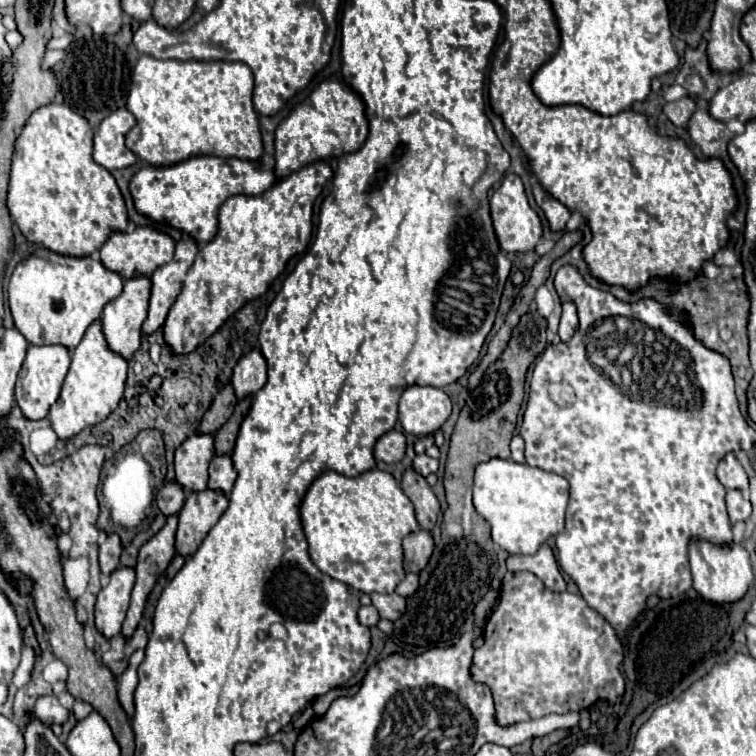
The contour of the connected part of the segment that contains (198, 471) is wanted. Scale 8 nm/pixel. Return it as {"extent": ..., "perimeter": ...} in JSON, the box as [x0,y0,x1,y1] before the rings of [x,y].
{"extent":[174,434,214,492],"perimeter":[[[192,434],[178,448],[174,456],[176,482],[184,486],[186,492],[196,492],[196,488],[206,488],[208,484],[208,462],[214,456],[214,436],[212,434]]]}

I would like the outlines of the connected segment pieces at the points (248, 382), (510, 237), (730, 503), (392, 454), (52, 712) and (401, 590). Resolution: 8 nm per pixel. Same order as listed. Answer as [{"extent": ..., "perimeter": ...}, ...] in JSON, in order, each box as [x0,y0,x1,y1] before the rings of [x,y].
[{"extent":[232,350,266,398],"perimeter":[[[250,350],[246,352],[232,374],[232,386],[236,390],[238,398],[256,394],[264,384],[266,384],[266,360],[260,350]]]},{"extent":[490,174,542,252],"perimeter":[[[508,174],[504,178],[502,186],[490,198],[490,214],[492,214],[496,238],[498,238],[502,250],[506,250],[506,252],[532,252],[534,250],[534,246],[538,244],[538,240],[542,236],[542,220],[530,208],[520,176]]]},{"extent":[726,490,752,524],"perimeter":[[[740,490],[726,492],[726,506],[728,506],[728,516],[730,516],[732,524],[736,524],[738,520],[748,520],[752,514],[750,500],[746,500]]]},{"extent":[374,430,406,464],"perimeter":[[[390,430],[378,438],[378,442],[374,446],[374,458],[382,460],[386,464],[392,464],[404,456],[404,450],[406,450],[404,434],[398,430]]]},{"extent":[34,696,70,726],"perimeter":[[[40,696],[38,700],[36,700],[36,706],[34,706],[34,716],[40,720],[40,722],[44,722],[46,726],[50,726],[50,724],[64,724],[66,720],[68,720],[68,716],[70,716],[70,710],[66,710],[62,704],[60,704],[60,700],[58,700],[58,696]]]},{"extent":[396,572,418,596],"perimeter":[[[408,572],[408,574],[404,576],[404,580],[396,586],[396,594],[400,594],[400,596],[410,596],[410,594],[416,592],[416,588],[418,588],[418,574]]]}]

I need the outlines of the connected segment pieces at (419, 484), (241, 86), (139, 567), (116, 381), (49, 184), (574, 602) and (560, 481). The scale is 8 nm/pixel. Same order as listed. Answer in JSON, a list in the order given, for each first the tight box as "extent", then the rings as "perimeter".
[{"extent":[400,468,440,530],"perimeter":[[[408,468],[402,474],[402,482],[400,482],[404,494],[410,498],[410,502],[416,508],[416,520],[420,524],[420,528],[424,530],[432,530],[436,524],[436,516],[440,512],[440,502],[434,496],[432,488],[428,486],[426,478],[422,474],[418,474],[416,470]]]},{"extent":[126,54,262,166],"perimeter":[[[142,54],[136,62],[126,108],[134,114],[136,126],[126,136],[126,146],[152,166],[168,166],[192,156],[214,154],[220,158],[258,160],[262,156],[262,138],[258,112],[252,104],[254,76],[244,62],[200,62],[200,60],[156,60]]]},{"extent":[122,514,178,638],"perimeter":[[[176,514],[168,516],[164,528],[140,548],[138,564],[136,564],[136,584],[132,590],[132,600],[130,600],[126,620],[122,624],[122,634],[126,638],[130,638],[132,632],[136,630],[136,626],[142,618],[146,598],[148,598],[150,590],[154,588],[160,572],[164,572],[168,568],[170,560],[176,556],[176,548],[174,548],[176,524],[178,524],[178,516]]]},{"extent":[48,320,128,440],"perimeter":[[[96,320],[88,326],[80,344],[72,350],[72,364],[64,378],[58,400],[50,406],[48,420],[60,440],[76,436],[82,428],[98,424],[118,406],[124,394],[124,382],[128,374],[128,360],[108,348],[102,332],[102,322]]]},{"extent":[8,104,128,256],"perimeter":[[[46,104],[30,114],[14,144],[8,210],[22,234],[64,256],[90,256],[108,232],[126,230],[128,216],[114,176],[92,158],[94,130],[66,104]]]},{"extent":[472,572,624,724],"perimeter":[[[506,572],[504,580],[502,580],[502,592],[498,598],[498,606],[492,610],[486,628],[484,628],[484,646],[474,650],[474,662],[472,662],[472,678],[476,682],[486,684],[492,690],[494,696],[494,704],[496,704],[496,720],[500,720],[500,724],[514,724],[520,720],[532,720],[532,718],[540,718],[546,714],[562,714],[568,710],[580,712],[590,708],[596,700],[608,700],[610,704],[618,702],[620,696],[624,694],[624,678],[620,676],[620,666],[622,662],[622,644],[620,638],[616,634],[616,630],[612,628],[612,624],[600,616],[596,610],[592,610],[586,600],[580,594],[572,594],[572,592],[554,592],[550,588],[544,586],[544,582],[540,578],[536,578],[532,572]]]},{"extent":[474,458,568,554],"perimeter":[[[492,458],[476,468],[474,506],[490,524],[494,544],[504,548],[508,554],[534,554],[550,536],[564,530],[568,488],[568,482],[558,474],[528,464],[516,464],[512,460]]]}]

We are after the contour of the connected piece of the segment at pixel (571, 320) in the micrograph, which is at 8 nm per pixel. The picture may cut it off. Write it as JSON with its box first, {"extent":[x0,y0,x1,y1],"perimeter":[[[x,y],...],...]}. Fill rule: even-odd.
{"extent":[558,302,578,340],"perimeter":[[[564,302],[562,304],[562,318],[560,318],[560,328],[558,336],[562,340],[570,340],[572,334],[578,328],[578,314],[576,314],[576,304],[574,302]]]}

